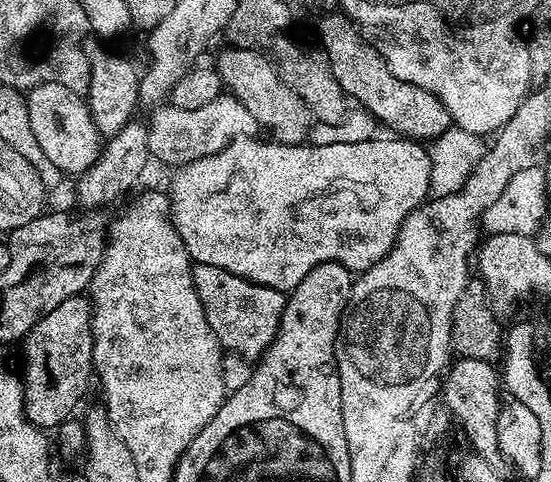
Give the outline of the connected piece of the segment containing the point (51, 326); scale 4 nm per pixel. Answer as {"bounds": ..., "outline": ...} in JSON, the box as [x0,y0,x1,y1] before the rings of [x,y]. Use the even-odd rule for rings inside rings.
{"bounds":[21,294,93,430],"outline":[[[80,294],[61,302],[57,310],[49,310],[41,322],[30,328],[23,342],[21,379],[27,421],[44,430],[58,429],[76,415],[75,407],[82,402],[87,387],[93,384],[90,301]]]}

